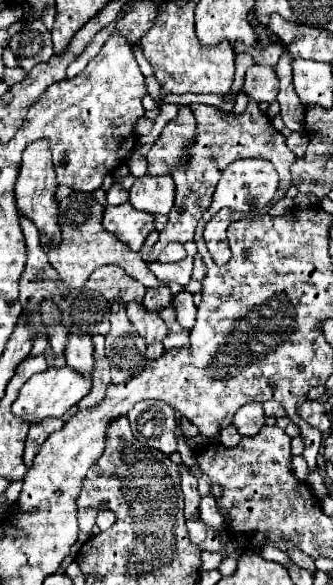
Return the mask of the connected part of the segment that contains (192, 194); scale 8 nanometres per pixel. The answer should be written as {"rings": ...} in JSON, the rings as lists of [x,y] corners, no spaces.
{"rings":[[[249,99],[247,109],[243,113],[233,113],[233,111],[225,113],[219,107],[199,105],[199,103],[191,103],[189,107],[197,119],[197,139],[193,141],[193,145],[189,145],[189,151],[185,151],[185,159],[187,159],[185,167],[181,167],[181,171],[173,171],[171,175],[175,181],[175,205],[173,205],[173,211],[169,213],[169,221],[165,229],[160,232],[159,239],[153,246],[149,263],[157,261],[157,257],[167,244],[171,242],[184,244],[185,241],[193,241],[197,221],[201,219],[201,215],[207,211],[211,203],[213,187],[217,185],[221,171],[235,159],[241,159],[241,157],[267,159],[275,165],[281,181],[279,190],[268,205],[257,211],[241,213],[241,219],[267,214],[281,197],[285,197],[287,189],[291,186],[291,163],[297,157],[289,151],[289,147],[285,145],[285,137],[271,125],[271,119],[257,107],[257,103],[253,103],[253,99]]]}

